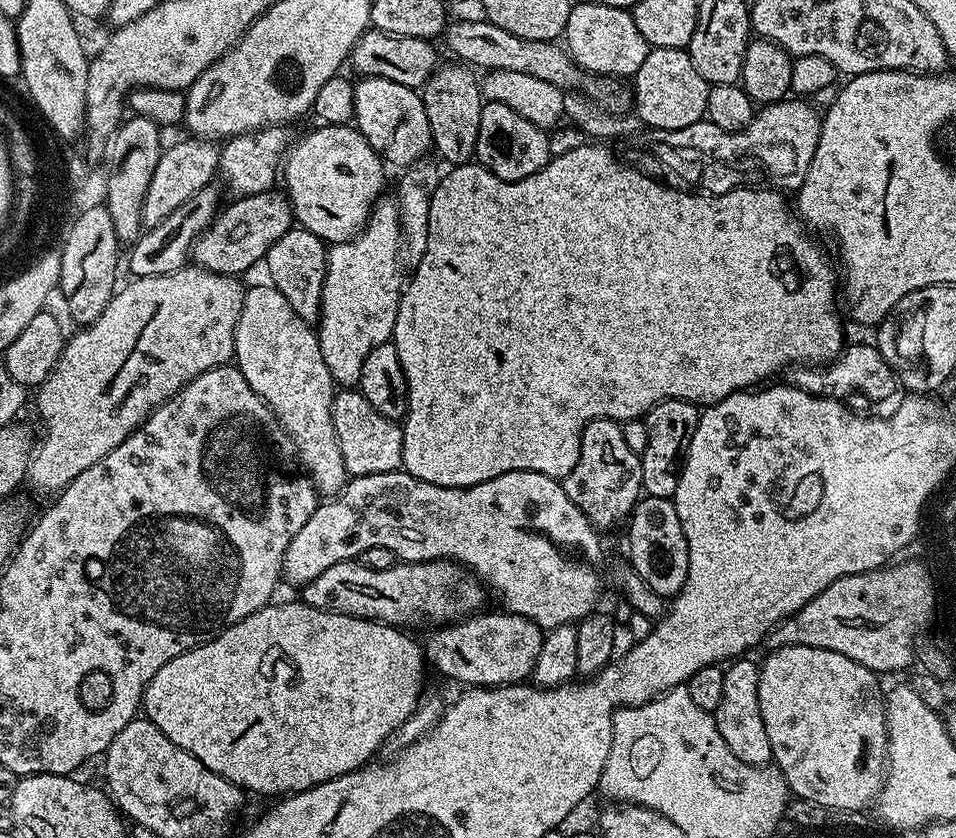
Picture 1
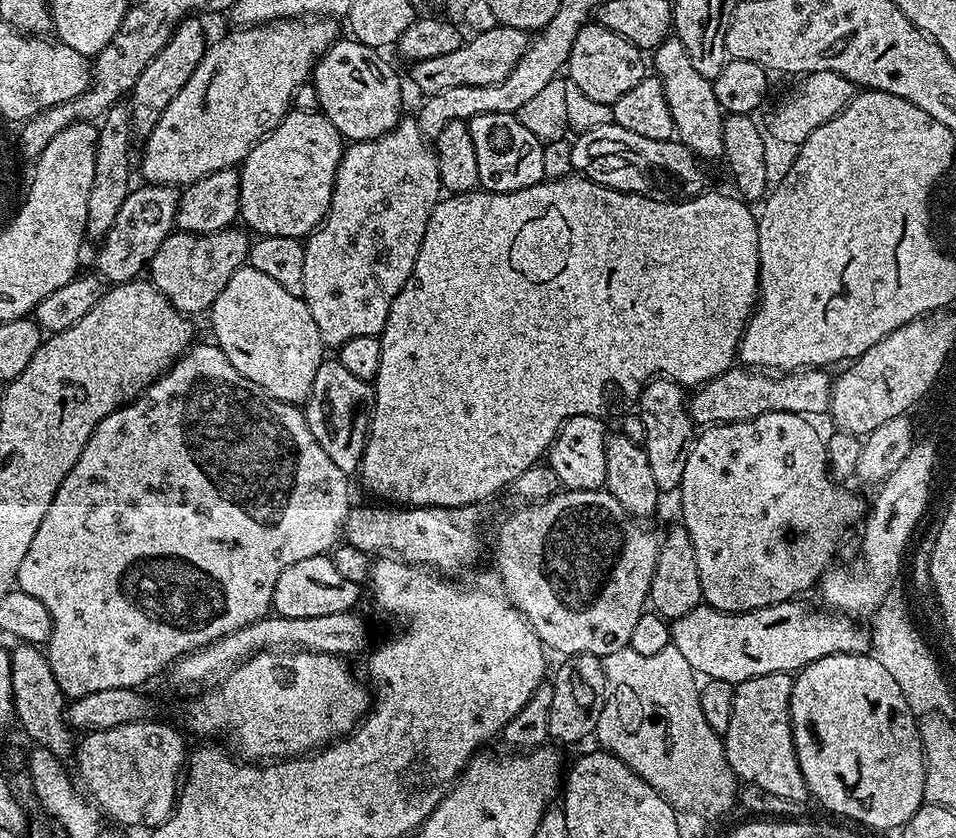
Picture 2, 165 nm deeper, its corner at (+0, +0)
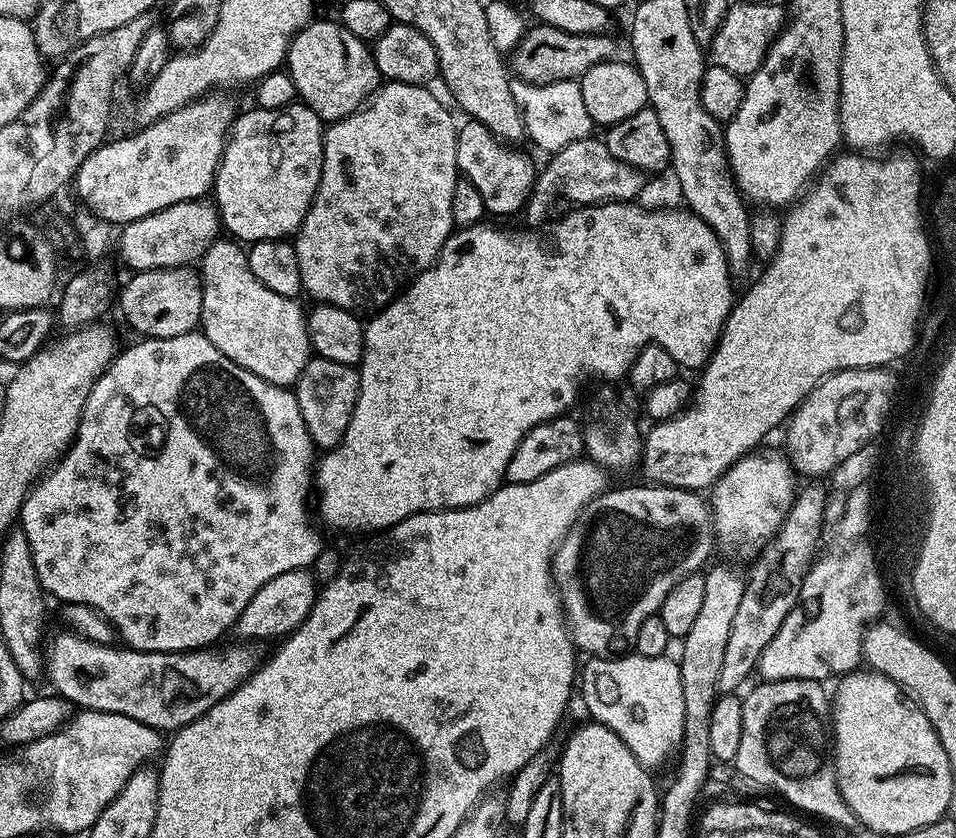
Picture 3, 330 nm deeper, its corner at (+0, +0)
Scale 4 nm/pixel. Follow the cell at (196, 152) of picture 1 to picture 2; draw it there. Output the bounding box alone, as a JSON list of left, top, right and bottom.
[94,186,180,286]

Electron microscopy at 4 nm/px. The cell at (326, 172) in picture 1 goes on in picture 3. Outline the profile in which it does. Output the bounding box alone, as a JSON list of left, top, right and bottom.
[214,102,326,245]

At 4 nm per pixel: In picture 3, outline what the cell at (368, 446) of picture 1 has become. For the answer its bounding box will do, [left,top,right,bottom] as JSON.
[294,356,360,449]

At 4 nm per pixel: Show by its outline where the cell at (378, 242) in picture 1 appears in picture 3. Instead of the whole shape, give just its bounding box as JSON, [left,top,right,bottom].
[294,82,458,314]

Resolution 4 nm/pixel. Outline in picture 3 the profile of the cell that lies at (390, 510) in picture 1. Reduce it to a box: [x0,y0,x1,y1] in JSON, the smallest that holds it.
[558,486,714,658]

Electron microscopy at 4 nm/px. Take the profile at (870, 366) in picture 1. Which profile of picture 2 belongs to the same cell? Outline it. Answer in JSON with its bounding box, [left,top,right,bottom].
[687,366,834,426]

